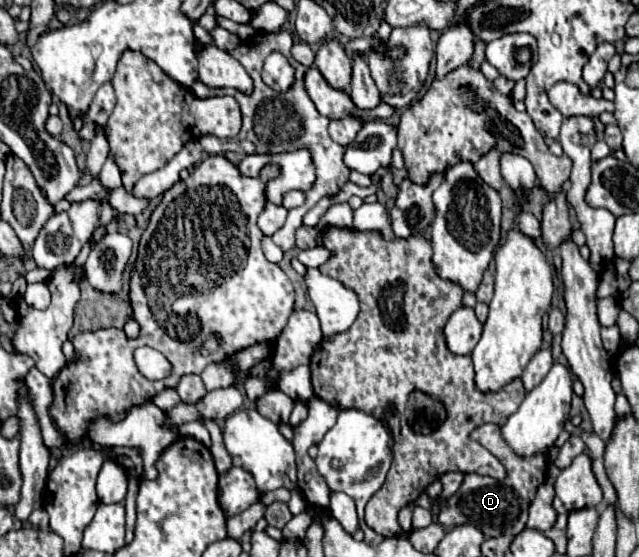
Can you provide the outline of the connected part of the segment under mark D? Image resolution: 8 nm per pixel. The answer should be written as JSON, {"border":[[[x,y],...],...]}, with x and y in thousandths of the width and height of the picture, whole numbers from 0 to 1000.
{"border":[[[770,759],[742,770],[739,774],[739,788],[745,788],[770,817],[776,817],[782,824],[782,831],[792,838],[795,853],[786,864],[776,864],[770,856],[754,856],[754,853],[729,853],[729,860],[726,860],[723,874],[717,878],[717,885],[685,921],[685,935],[695,946],[745,939],[745,946],[761,964],[779,964],[779,961],[808,964],[823,946],[826,907],[836,896],[836,885],[845,874],[845,867],[851,867],[851,860],[854,860],[858,828],[854,828],[854,820],[848,813],[833,817],[833,820],[804,817],[804,810],[798,810],[798,799],[786,788],[782,767],[770,763]]]}

